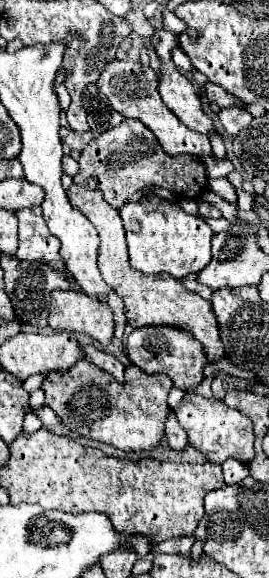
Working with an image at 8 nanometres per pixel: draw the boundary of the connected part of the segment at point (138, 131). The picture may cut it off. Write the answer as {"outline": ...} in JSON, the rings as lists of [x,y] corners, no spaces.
{"outline":[[[125,118],[119,126],[113,130],[103,132],[101,136],[93,138],[81,152],[79,158],[79,172],[73,178],[75,184],[89,184],[95,182],[97,188],[103,192],[105,200],[119,208],[127,202],[131,194],[135,194],[139,188],[155,184],[161,188],[167,188],[169,192],[181,196],[181,198],[197,198],[207,188],[207,176],[203,170],[203,164],[197,156],[169,156],[159,146],[153,132],[143,126],[139,120]]]}

